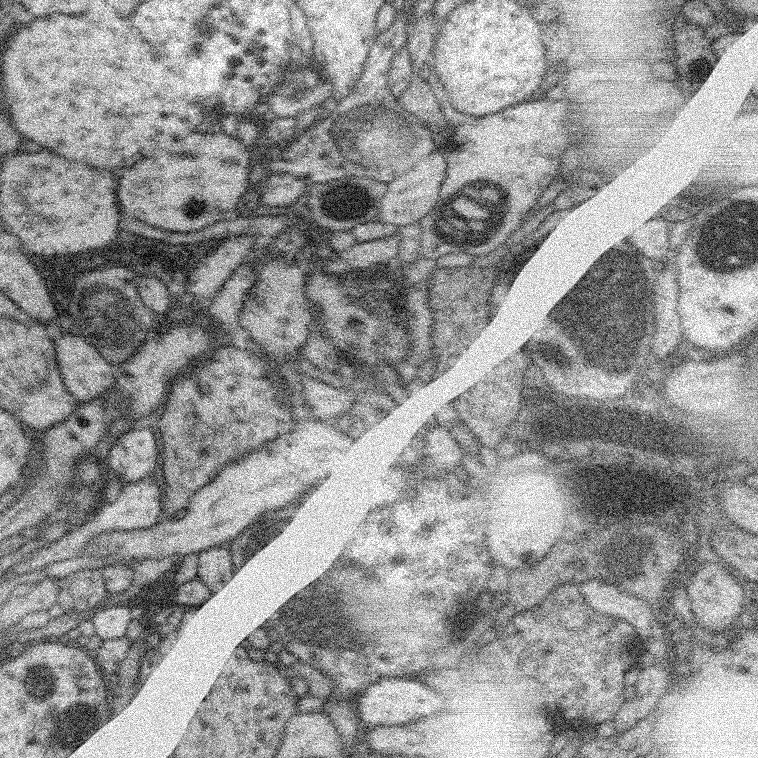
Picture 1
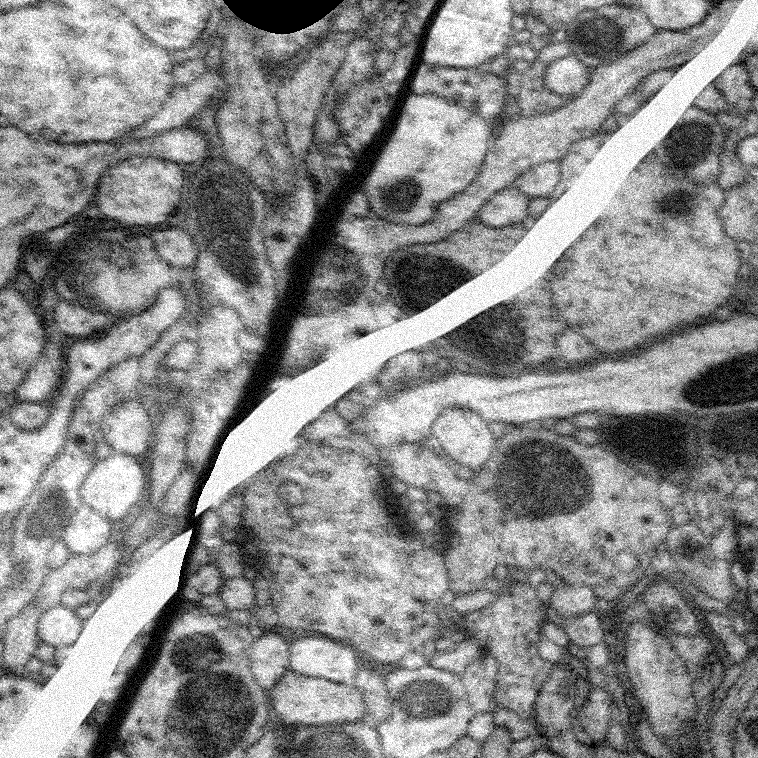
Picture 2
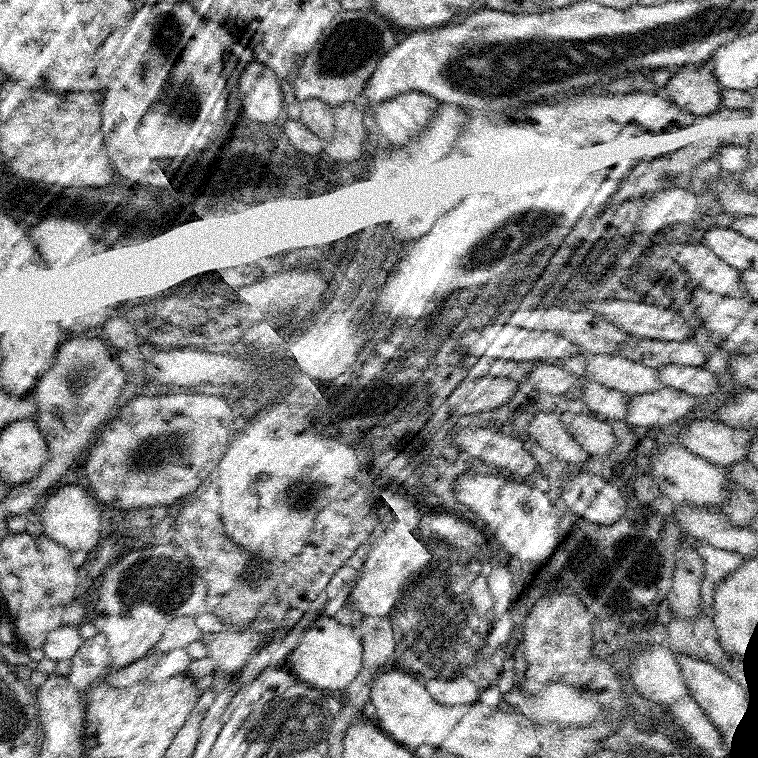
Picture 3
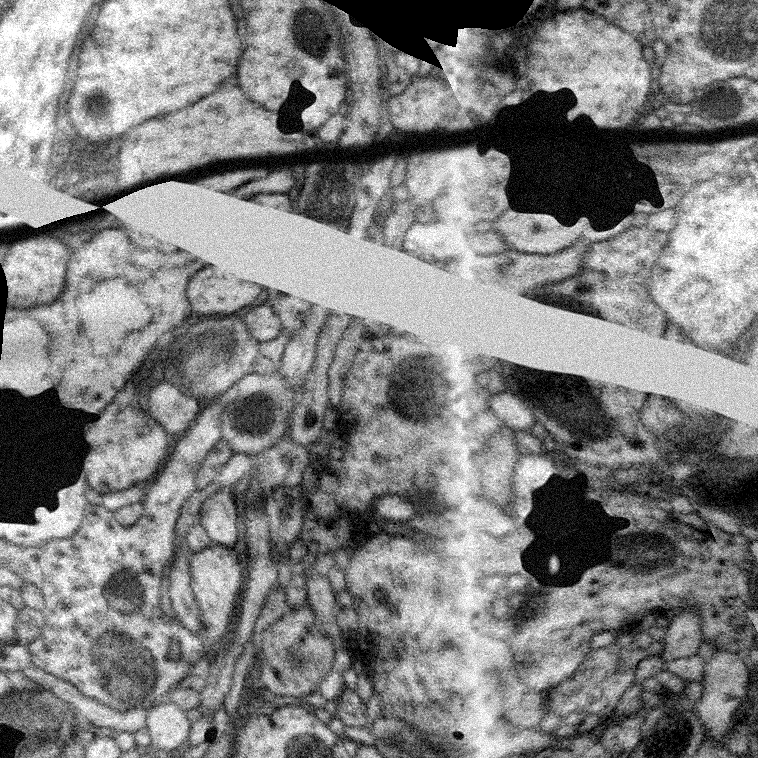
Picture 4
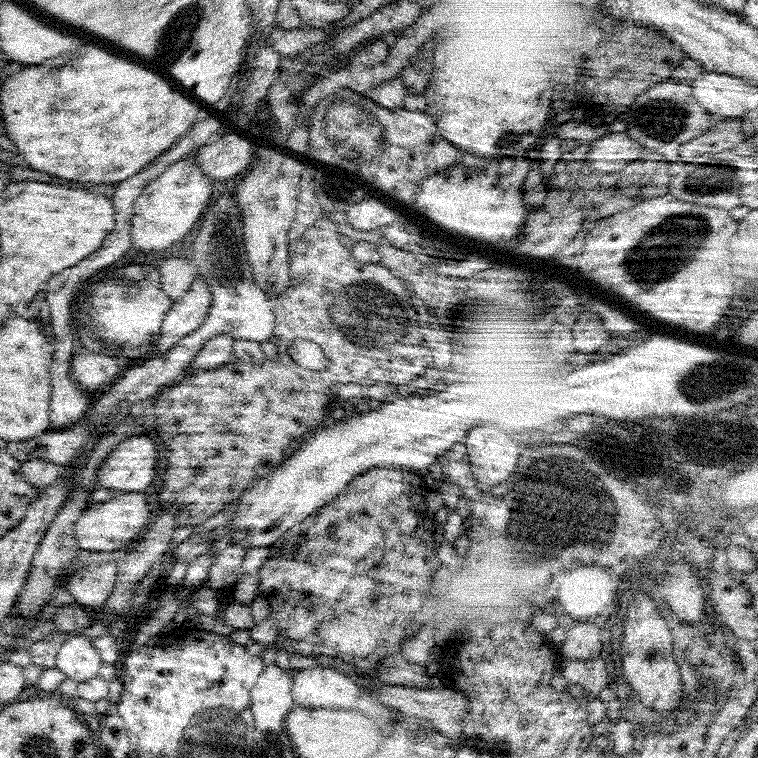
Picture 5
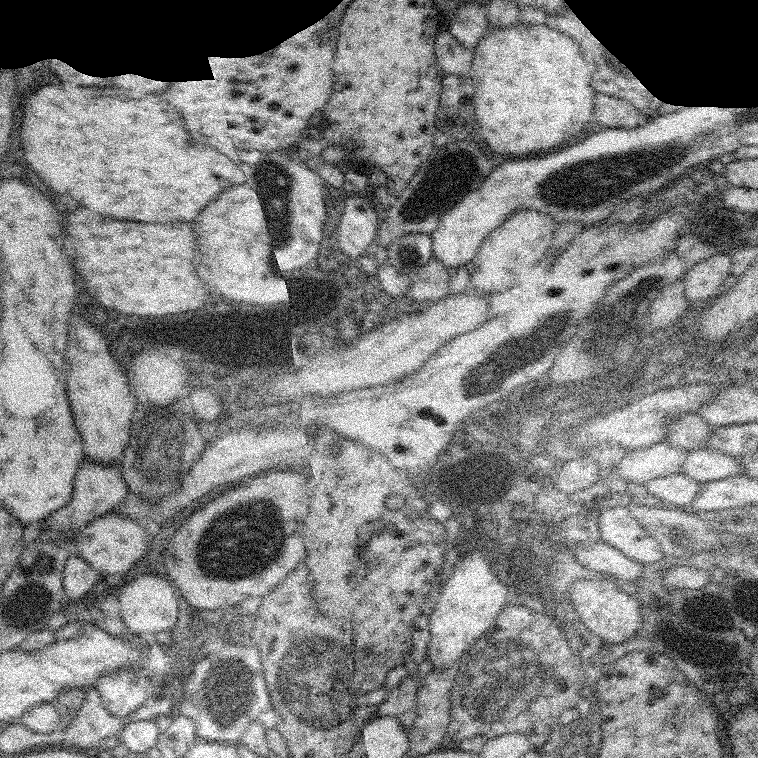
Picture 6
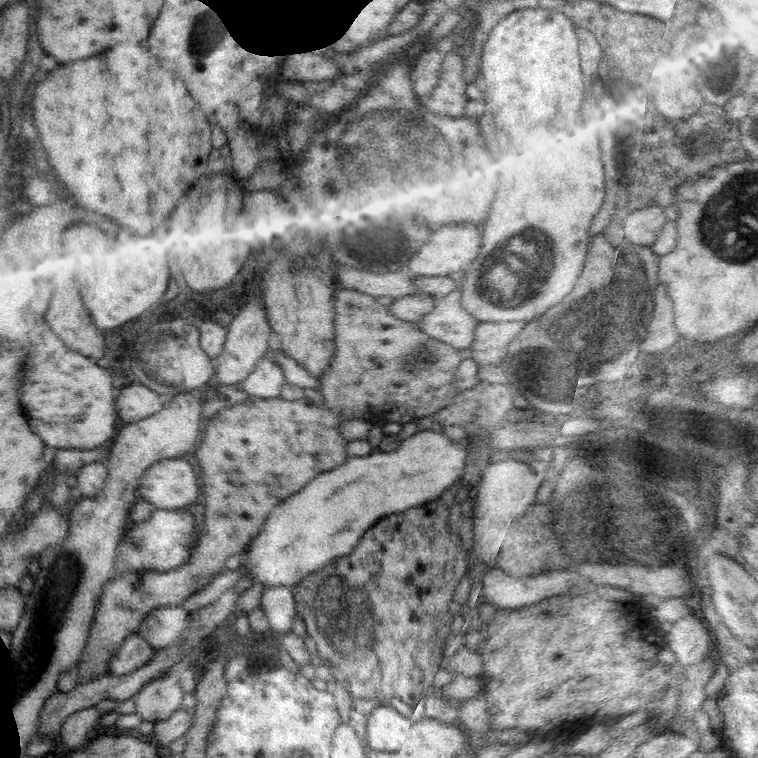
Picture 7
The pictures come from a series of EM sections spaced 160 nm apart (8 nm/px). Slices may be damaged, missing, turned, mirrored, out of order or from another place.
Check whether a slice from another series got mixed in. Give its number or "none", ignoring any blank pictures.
none

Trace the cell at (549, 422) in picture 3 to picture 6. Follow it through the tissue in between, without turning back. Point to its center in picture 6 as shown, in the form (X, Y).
(618, 528)

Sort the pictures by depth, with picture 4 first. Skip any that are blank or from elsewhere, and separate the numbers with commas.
4, 2, 5, 7, 1, 6, 3

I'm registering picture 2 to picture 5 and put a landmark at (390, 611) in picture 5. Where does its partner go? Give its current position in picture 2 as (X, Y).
(378, 586)

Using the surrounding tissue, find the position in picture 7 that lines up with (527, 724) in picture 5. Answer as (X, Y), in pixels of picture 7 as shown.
(634, 692)

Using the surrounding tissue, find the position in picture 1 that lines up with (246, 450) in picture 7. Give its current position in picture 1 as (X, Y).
(201, 409)

